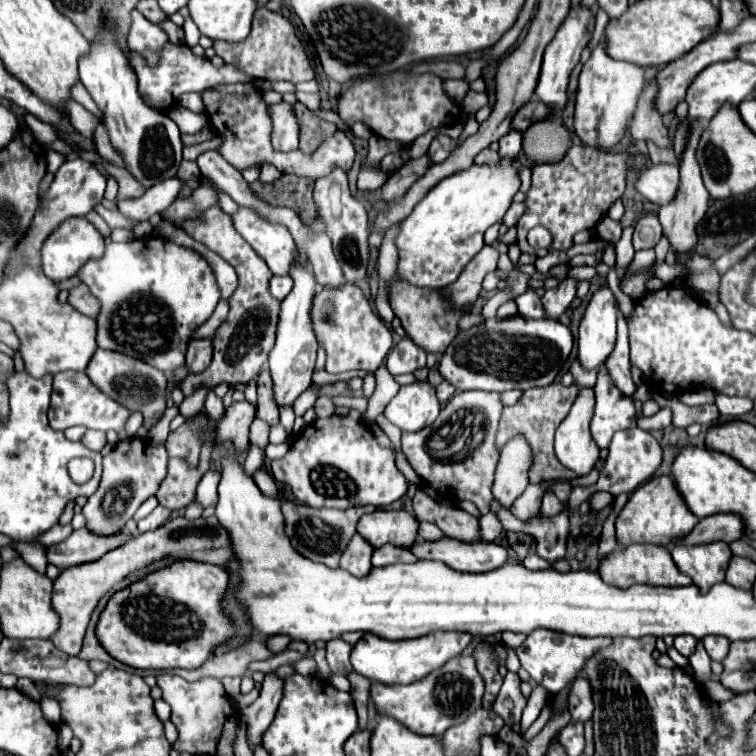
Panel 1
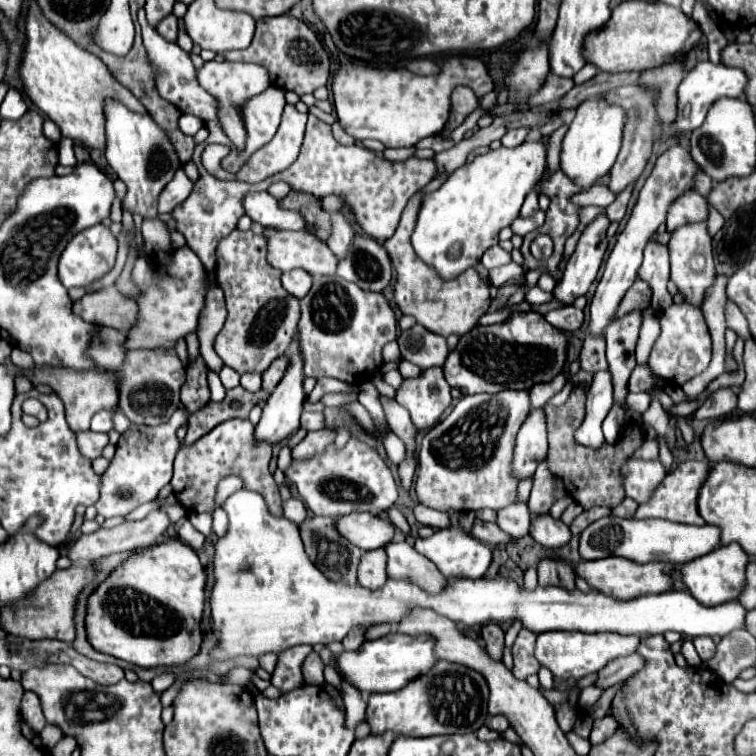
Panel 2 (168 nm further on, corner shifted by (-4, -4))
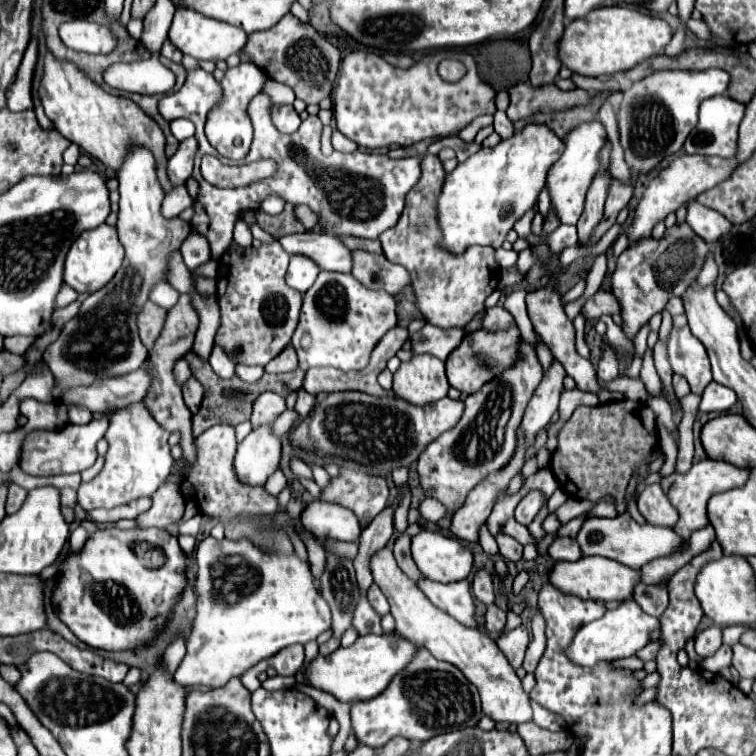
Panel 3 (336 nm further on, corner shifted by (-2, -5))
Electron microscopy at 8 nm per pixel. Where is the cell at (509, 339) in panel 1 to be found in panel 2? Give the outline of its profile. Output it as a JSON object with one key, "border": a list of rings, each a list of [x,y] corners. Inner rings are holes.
{"border":[[[514,312],[508,320],[492,326],[476,326],[466,332],[456,348],[450,352],[444,364],[444,376],[452,388],[458,388],[462,394],[480,394],[480,392],[500,392],[506,388],[532,388],[538,382],[548,382],[562,372],[566,364],[568,340],[566,336],[550,326],[536,312]]]}

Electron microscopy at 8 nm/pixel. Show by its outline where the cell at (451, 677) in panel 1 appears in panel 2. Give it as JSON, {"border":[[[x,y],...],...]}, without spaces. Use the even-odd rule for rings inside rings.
{"border":[[[438,660],[430,672],[414,678],[402,690],[386,694],[370,694],[366,722],[372,734],[396,732],[398,736],[436,736],[476,732],[488,716],[486,680],[462,664]]]}

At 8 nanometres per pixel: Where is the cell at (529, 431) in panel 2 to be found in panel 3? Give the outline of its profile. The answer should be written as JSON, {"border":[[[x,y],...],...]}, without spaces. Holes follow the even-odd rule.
{"border":[[[554,361],[548,375],[538,385],[532,401],[528,403],[528,409],[526,409],[522,425],[520,425],[522,435],[524,435],[524,443],[528,447],[534,445],[538,433],[550,423],[554,411],[558,409],[558,399],[564,389],[564,383],[562,383],[564,377],[566,377],[564,367],[558,361]]]}

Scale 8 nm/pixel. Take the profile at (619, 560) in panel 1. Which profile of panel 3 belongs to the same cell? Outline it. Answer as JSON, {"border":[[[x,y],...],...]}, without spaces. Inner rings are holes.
{"border":[[[580,557],[578,561],[558,561],[550,571],[550,583],[558,585],[558,589],[564,589],[566,593],[576,593],[578,597],[622,603],[634,595],[634,589],[640,583],[640,571],[606,557]]]}

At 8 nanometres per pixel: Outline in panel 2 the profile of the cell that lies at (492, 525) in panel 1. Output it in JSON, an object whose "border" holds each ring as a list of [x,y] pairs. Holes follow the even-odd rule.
{"border":[[[516,502],[508,508],[502,508],[498,512],[498,526],[508,532],[510,536],[514,538],[522,538],[528,534],[528,528],[530,528],[530,510],[528,510],[528,504],[524,502]]]}

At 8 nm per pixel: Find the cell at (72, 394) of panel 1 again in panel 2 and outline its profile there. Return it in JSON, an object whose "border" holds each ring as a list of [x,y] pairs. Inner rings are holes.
{"border":[[[102,410],[92,418],[94,432],[110,432],[112,430],[112,414],[114,410]]]}

